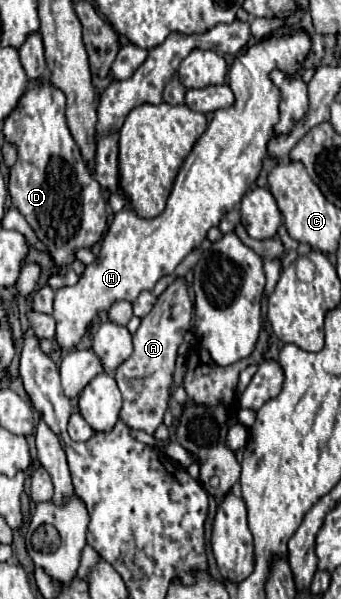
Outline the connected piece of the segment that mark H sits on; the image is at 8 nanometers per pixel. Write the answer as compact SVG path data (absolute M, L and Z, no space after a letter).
M293 28L289 34L273 34L261 42L255 42L253 46L245 48L241 54L235 56L229 76L227 76L229 88L235 94L235 102L229 108L221 108L213 114L213 120L209 122L207 130L195 142L191 154L185 158L163 214L159 214L155 218L141 218L131 206L129 208L125 206L121 212L115 214L113 222L101 242L101 252L99 252L97 260L85 268L79 284L71 286L71 288L63 288L63 290L89 290L89 298L85 298L83 294L75 294L75 292L61 292L61 288L55 294L53 318L57 320L57 340L63 348L77 346L79 340L83 338L89 322L95 318L95 314L101 310L107 310L115 300L133 302L143 290L153 290L155 282L161 276L171 274L177 268L177 264L203 242L209 228L217 226L219 220L229 210L233 210L241 204L241 198L245 196L245 192L249 188L253 188L253 184L257 180L261 162L267 154L267 142L273 136L275 124L279 122L281 90L271 82L271 72L281 70L287 76L297 76L303 70L303 62L309 56L309 52L311 52L309 32L303 28Z

